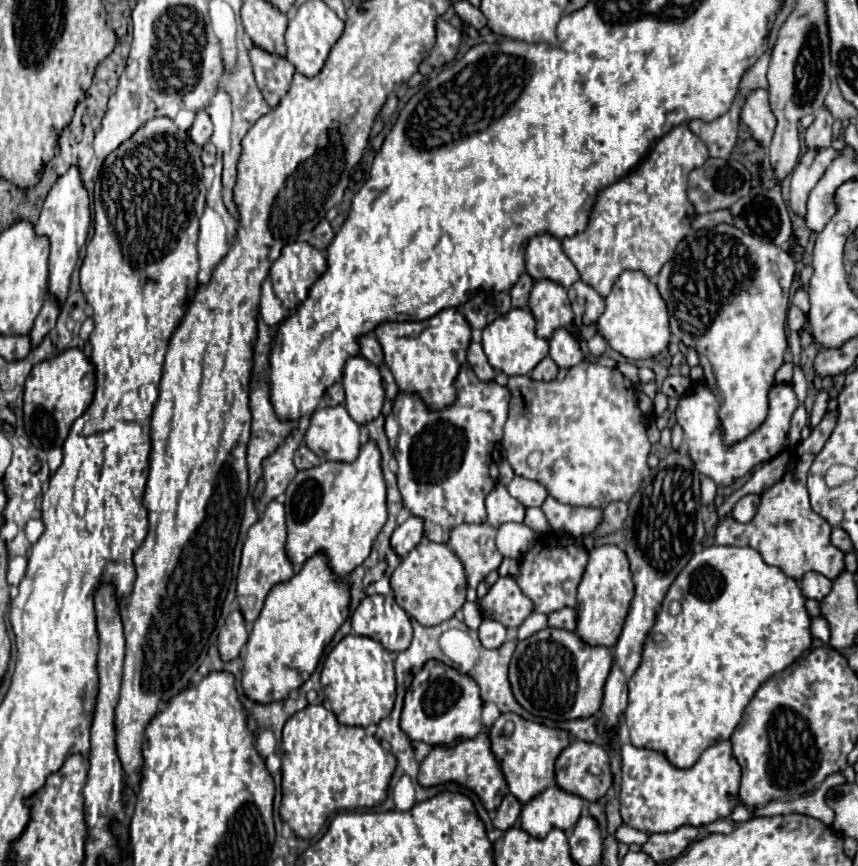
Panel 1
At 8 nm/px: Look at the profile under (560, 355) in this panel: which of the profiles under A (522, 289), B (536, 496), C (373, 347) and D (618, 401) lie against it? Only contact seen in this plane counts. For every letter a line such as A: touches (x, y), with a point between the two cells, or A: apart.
A: apart
B: apart
C: apart
D: touches (576, 365)

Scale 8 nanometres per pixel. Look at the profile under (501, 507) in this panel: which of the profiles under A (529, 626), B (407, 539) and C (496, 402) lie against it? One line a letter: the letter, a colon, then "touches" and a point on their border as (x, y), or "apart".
A: apart
B: apart
C: touches (484, 501)

